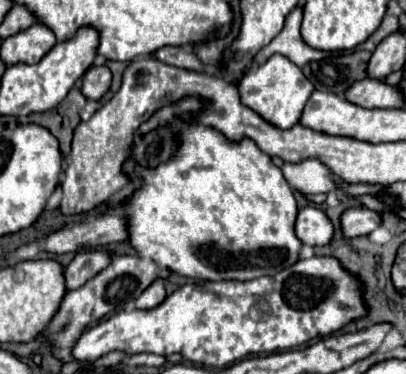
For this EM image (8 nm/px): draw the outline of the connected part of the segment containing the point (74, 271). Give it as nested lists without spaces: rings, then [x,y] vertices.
[[[84,250],[76,254],[76,258],[64,270],[68,290],[76,290],[84,286],[84,282],[92,280],[100,270],[108,266],[108,262],[112,262],[112,256],[114,254],[108,250]]]

